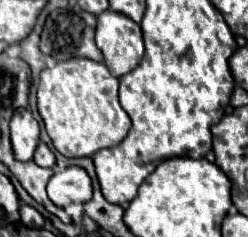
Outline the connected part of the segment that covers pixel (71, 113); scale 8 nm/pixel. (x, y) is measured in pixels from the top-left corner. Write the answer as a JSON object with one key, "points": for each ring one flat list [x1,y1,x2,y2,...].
{"points":[[68,59,40,73,38,113,54,147,64,157,92,157,100,149,118,145,130,131,130,117,118,103,118,79,104,63]]}

